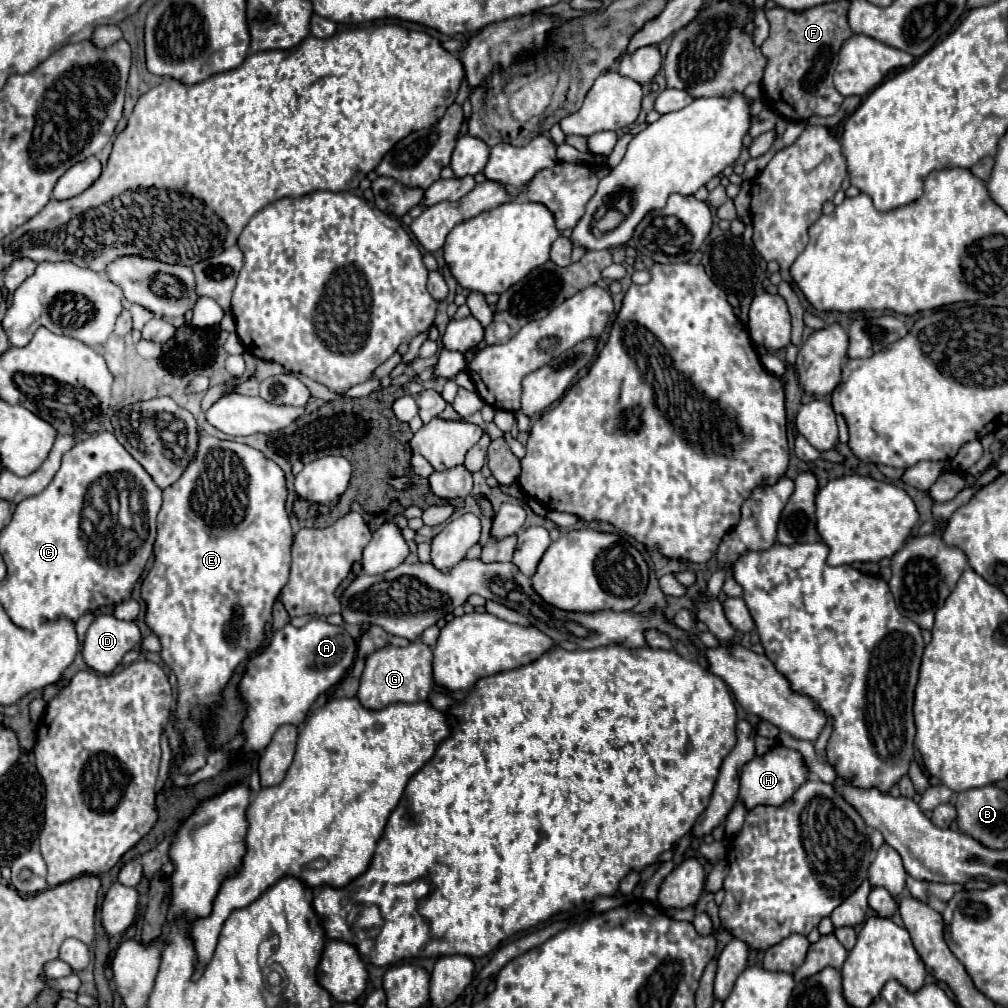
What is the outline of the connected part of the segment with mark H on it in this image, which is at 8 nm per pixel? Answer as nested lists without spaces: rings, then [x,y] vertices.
[[[775,746],[767,754],[755,756],[743,766],[743,772],[739,776],[739,798],[745,802],[747,808],[753,808],[757,804],[779,806],[793,796],[793,792],[807,780],[807,776],[809,776],[809,770],[803,764],[803,758],[797,750]]]

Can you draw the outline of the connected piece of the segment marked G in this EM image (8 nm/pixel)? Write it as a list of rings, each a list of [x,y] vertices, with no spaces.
[[[423,642],[409,646],[385,646],[367,658],[357,698],[365,708],[381,710],[395,702],[425,702],[433,690],[433,652]]]

